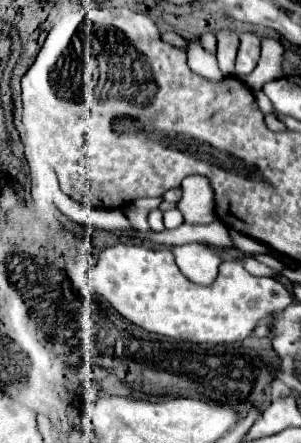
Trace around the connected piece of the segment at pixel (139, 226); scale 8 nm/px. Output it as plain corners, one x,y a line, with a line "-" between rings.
144,198
134,201
129,210
123,211
124,215
130,221
133,228
142,231
149,231
150,228
146,224
147,213
144,210
152,210
158,208
162,203
162,198

